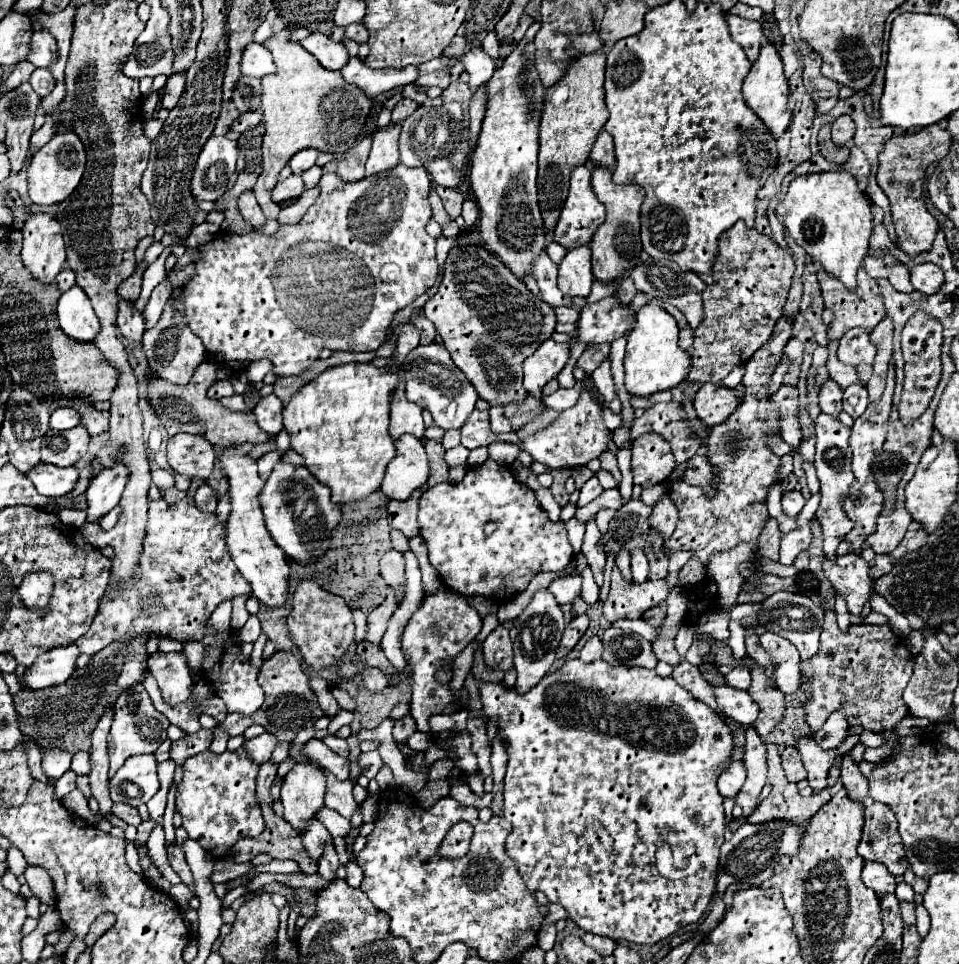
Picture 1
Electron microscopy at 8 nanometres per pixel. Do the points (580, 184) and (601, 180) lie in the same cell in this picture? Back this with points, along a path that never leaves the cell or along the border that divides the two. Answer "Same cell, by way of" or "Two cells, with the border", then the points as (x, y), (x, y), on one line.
Two cells, with the border (586, 164), (591, 169), (592, 190), (596, 198), (604, 204), (606, 209), (605, 220), (601, 226), (596, 228), (589, 245)

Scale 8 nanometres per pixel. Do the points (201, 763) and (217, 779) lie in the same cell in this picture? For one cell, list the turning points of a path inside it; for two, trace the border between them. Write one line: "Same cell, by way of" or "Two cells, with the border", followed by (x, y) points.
Same cell, by way of (206, 775)

